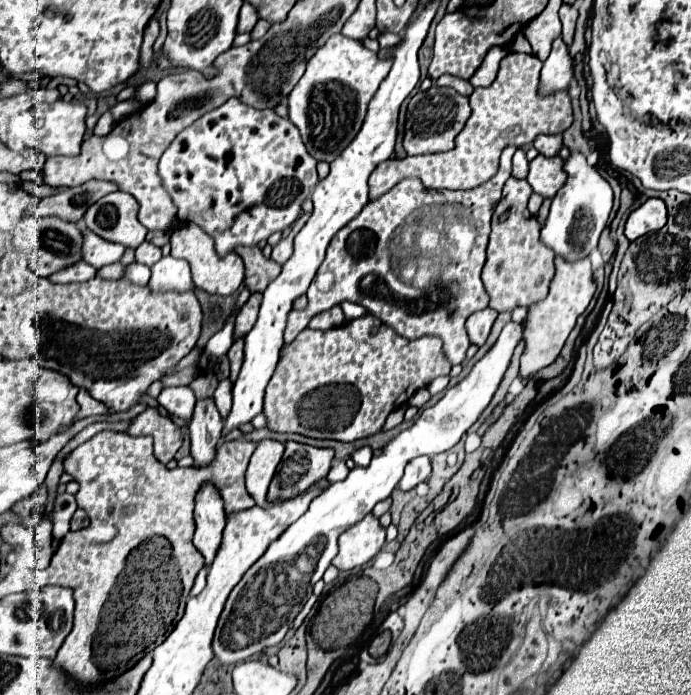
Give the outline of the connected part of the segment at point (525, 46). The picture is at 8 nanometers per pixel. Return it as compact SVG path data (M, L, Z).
M518 33L518 37L514 37L514 41L508 45L508 49L522 51L522 53L532 53L532 47L530 47L530 43L528 43L524 33Z

